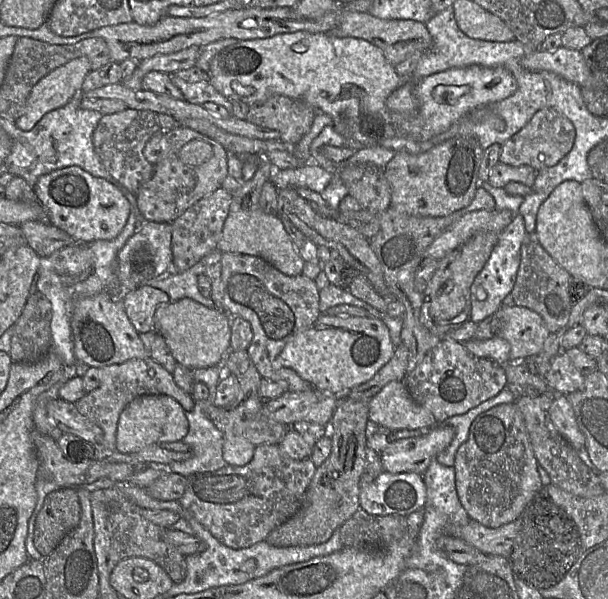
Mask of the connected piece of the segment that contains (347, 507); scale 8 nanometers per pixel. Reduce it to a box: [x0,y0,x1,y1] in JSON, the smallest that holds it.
[265,398,369,546]

